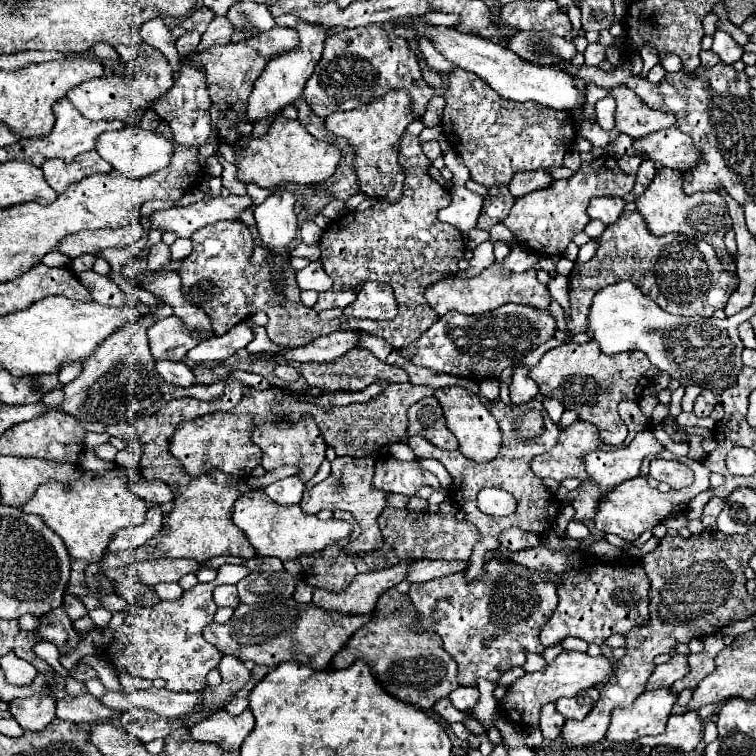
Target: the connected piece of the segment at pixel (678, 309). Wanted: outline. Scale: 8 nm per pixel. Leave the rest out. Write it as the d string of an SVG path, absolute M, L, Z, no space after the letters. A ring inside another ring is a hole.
M623 212L621 218L609 224L599 238L597 254L581 264L575 262L569 274L569 322L567 330L579 334L587 330L589 306L601 288L619 280L633 282L643 294L647 294L665 312L679 316L711 316L717 308L723 308L737 288L737 276L723 270L715 250L707 242L697 242L681 234L653 236L639 212Z

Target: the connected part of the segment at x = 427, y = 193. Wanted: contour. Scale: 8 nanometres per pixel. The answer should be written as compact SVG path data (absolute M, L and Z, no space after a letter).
M405 132L401 138L401 150L399 150L399 166L403 168L405 174L405 186L403 186L403 196L399 198L399 202L389 204L385 200L379 200L375 206L371 206L365 212L353 210L343 214L341 218L333 220L323 236L321 236L321 264L325 268L325 272L333 278L333 290L341 292L341 290L355 290L359 284L367 282L367 280L379 280L379 282L387 282L391 284L393 292L395 292L395 300L397 300L397 316L393 320L351 320L347 322L347 328L361 328L373 336L379 336L383 340L387 340L389 344L393 344L397 350L415 342L427 328L431 328L437 322L437 314L435 310L425 302L425 288L441 278L445 278L447 274L455 274L457 262L465 256L465 242L463 242L463 234L455 227L449 224L443 224L437 220L437 212L445 206L449 206L451 202L451 194L447 188L443 188L437 180L433 180L427 174L427 168L431 166L429 158L423 154L419 138Z

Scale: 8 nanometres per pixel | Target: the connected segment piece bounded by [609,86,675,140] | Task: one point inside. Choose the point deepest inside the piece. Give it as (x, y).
(630, 112)

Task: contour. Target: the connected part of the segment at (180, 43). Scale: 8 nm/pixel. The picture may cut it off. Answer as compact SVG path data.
M185 32L183 36L179 36L177 38L177 50L179 50L179 54L181 56L185 56L185 54L189 54L189 52L193 52L193 50L197 50L197 46L199 46L199 40L201 40L201 34L199 32Z

